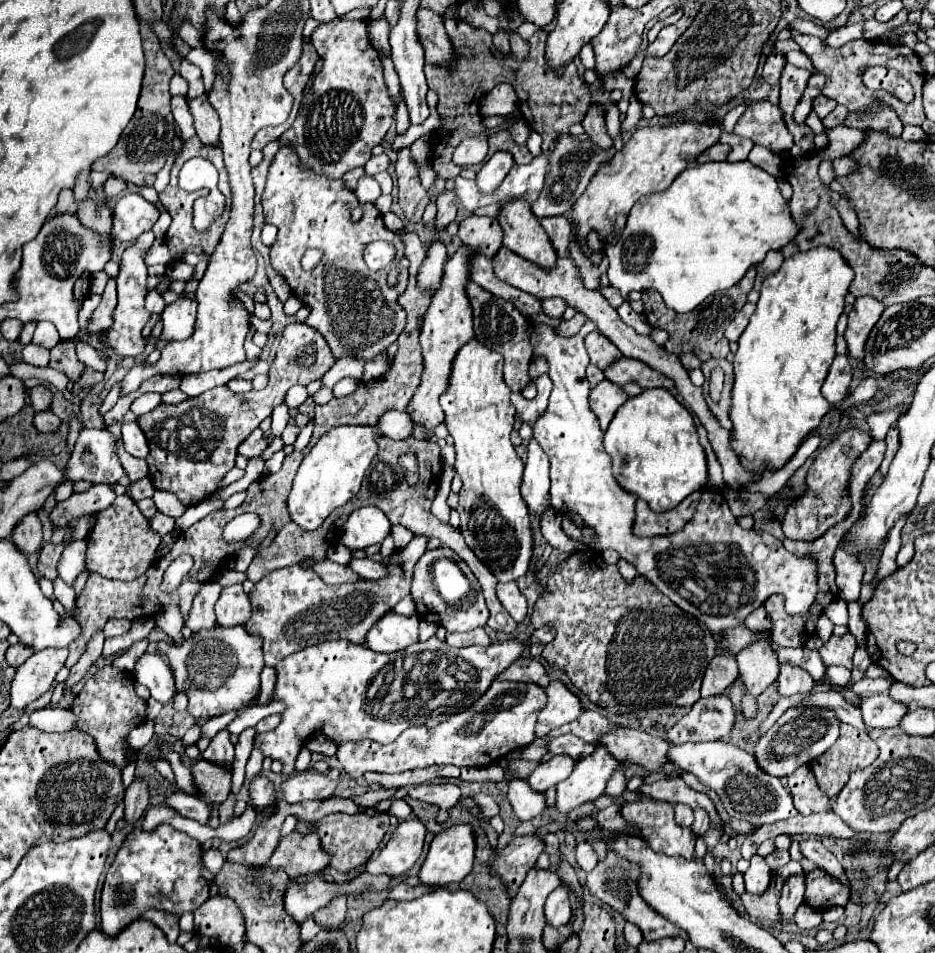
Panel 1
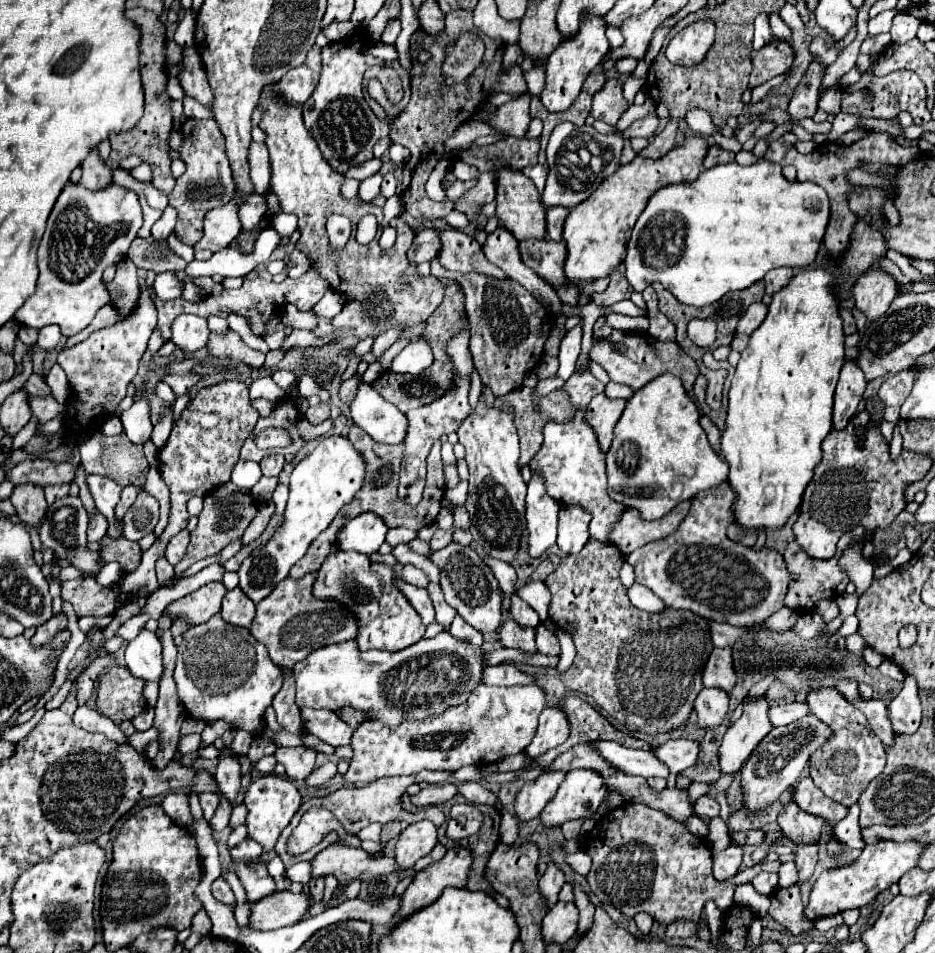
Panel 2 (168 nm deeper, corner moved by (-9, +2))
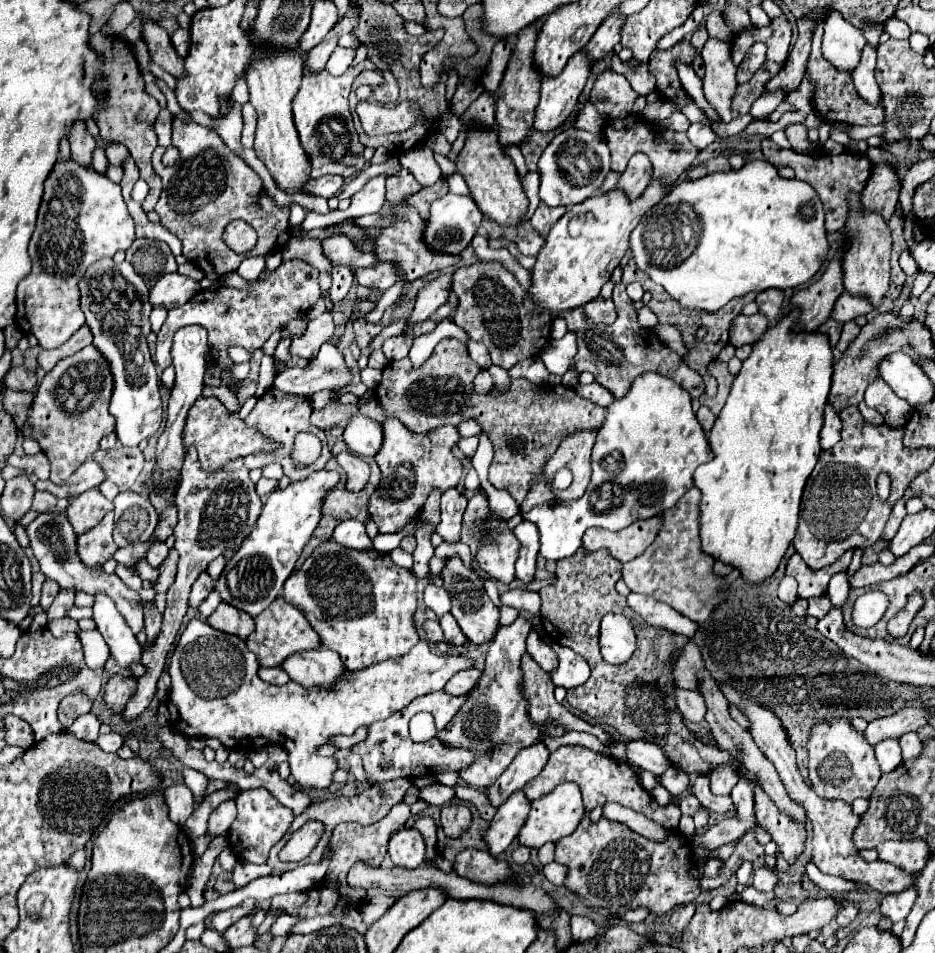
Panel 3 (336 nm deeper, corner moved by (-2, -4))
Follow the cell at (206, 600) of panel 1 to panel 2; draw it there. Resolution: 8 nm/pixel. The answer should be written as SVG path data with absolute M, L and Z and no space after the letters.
M210 582L196 592L172 602L166 612L170 612L172 618L180 614L180 618L188 620L190 624L202 624L220 612L220 602L224 594L226 588L222 582Z

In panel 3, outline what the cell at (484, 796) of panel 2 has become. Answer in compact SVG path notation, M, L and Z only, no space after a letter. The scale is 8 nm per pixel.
M431 784L419 792L419 798L423 798L425 802L429 802L433 806L443 806L455 798L455 788L443 786L443 784Z

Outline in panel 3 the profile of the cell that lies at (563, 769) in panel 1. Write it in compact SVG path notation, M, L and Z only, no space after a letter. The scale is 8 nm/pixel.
M523 790L509 796L507 802L503 802L491 820L491 826L485 834L485 840L489 844L489 852L493 856L499 856L519 834L521 826L525 824L531 810L531 800L525 796Z

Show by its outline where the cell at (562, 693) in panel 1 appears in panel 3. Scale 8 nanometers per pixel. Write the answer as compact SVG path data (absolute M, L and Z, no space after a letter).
M543 740L523 748L523 752L519 752L515 760L507 766L507 770L495 780L495 784L489 786L487 796L491 804L501 806L513 792L521 790L529 780L533 780L543 770L547 758L549 758L549 750Z

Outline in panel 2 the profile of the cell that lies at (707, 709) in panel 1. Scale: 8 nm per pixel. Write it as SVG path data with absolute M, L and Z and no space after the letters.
M704 688L696 696L694 710L702 728L716 728L728 712L728 694L718 688Z

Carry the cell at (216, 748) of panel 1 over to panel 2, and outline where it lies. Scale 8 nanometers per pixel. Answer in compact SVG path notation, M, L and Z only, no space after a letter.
M224 748L220 752L220 764L216 770L216 784L222 796L226 796L226 800L230 804L236 802L236 796L240 792L240 764L238 758L232 756L232 752L228 748Z

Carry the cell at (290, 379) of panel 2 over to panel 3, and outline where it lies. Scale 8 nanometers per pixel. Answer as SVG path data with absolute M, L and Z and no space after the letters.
M325 342L319 348L319 356L311 360L305 368L289 368L275 376L273 386L291 394L311 396L313 392L325 388L339 388L351 382L351 372L343 362L341 352L333 342Z

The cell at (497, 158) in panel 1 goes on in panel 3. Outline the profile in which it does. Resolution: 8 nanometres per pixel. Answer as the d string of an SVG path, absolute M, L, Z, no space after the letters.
M445 194L431 204L425 240L437 252L461 254L475 236L481 220L483 214L471 196Z

